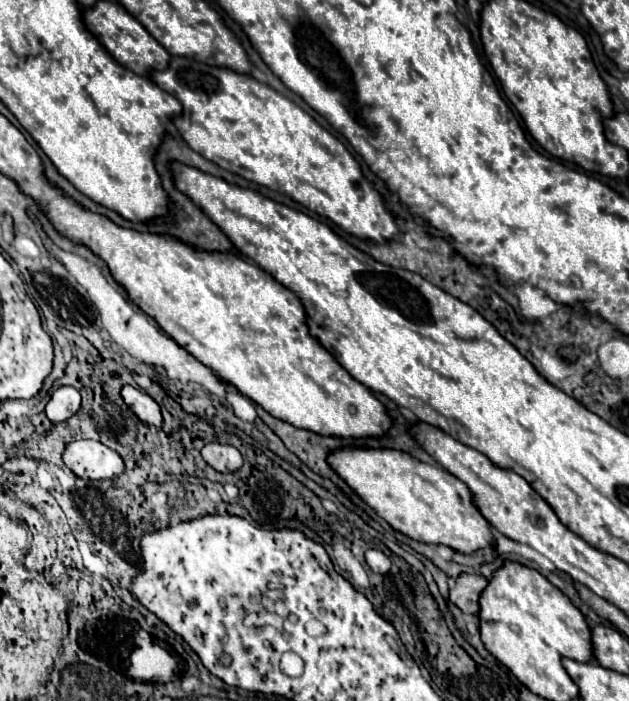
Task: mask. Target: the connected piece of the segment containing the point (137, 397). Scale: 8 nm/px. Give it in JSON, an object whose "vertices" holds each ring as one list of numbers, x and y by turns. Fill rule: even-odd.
{"vertices":[[124,385,122,387,122,399,136,413,136,417,144,425,150,425,150,427,156,427,156,429,162,427,160,407,158,407,158,403,148,393,144,393,140,389,134,389,130,385]]}

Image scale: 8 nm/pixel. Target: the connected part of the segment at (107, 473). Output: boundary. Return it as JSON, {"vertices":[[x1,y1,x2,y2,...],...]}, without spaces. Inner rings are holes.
{"vertices":[[80,439,64,449,64,465,82,479,112,479,124,473,122,457,100,441]]}

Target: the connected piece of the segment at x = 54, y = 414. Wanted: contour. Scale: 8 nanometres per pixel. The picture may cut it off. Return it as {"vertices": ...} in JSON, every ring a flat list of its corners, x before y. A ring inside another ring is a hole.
{"vertices":[[58,387,48,405,46,405,46,415,52,423,64,423,68,421,76,411,80,409,80,393,74,387]]}

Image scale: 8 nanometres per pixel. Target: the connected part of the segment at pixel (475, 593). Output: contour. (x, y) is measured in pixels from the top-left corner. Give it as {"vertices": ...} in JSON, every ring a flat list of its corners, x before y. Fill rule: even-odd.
{"vertices":[[462,573,456,579,456,585,448,591,448,601,454,603,464,613,478,613,478,597,486,587,486,579,478,573]]}

